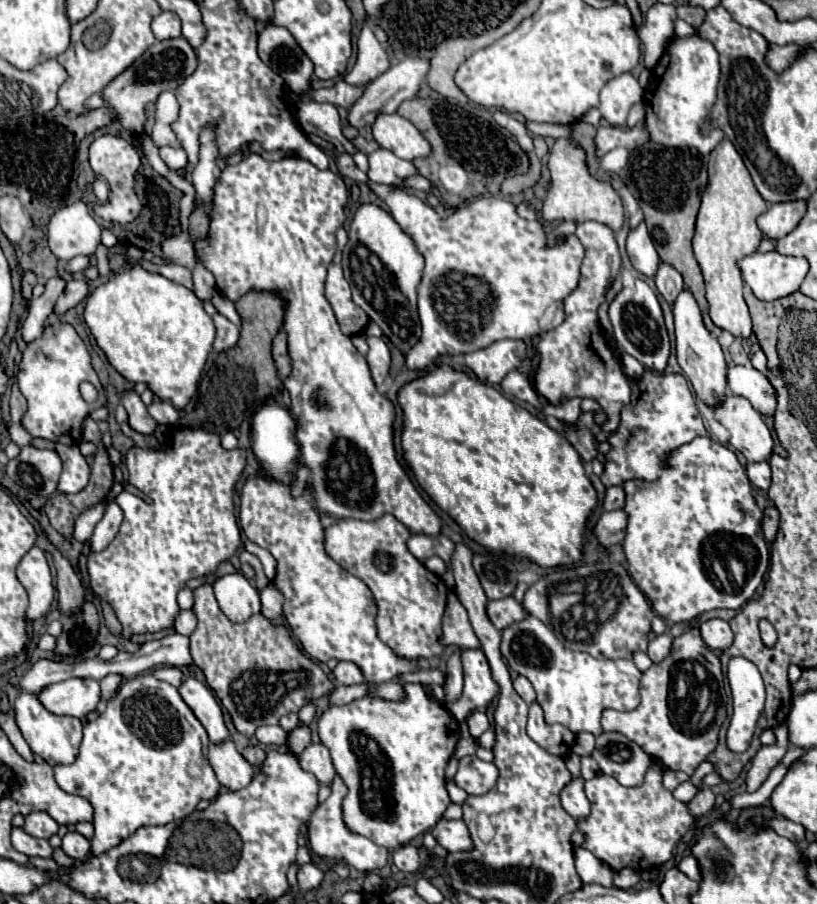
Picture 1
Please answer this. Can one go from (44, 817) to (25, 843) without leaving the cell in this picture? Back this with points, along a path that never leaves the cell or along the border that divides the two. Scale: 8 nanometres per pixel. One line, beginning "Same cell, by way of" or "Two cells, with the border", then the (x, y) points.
Two cells, with the border (23, 828), (28, 834), (30, 834), (30, 836), (34, 836), (34, 838), (49, 840)

